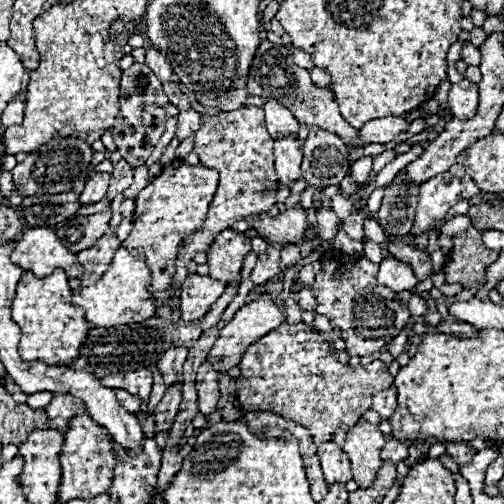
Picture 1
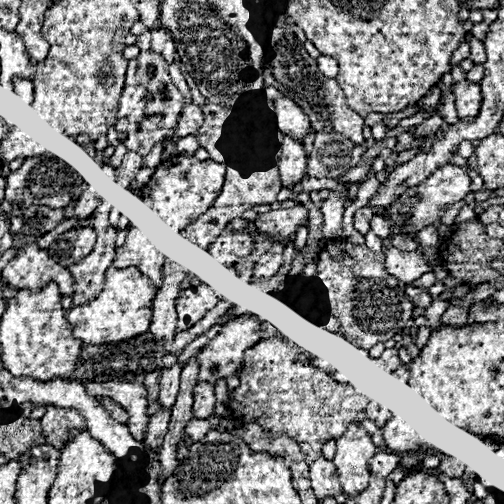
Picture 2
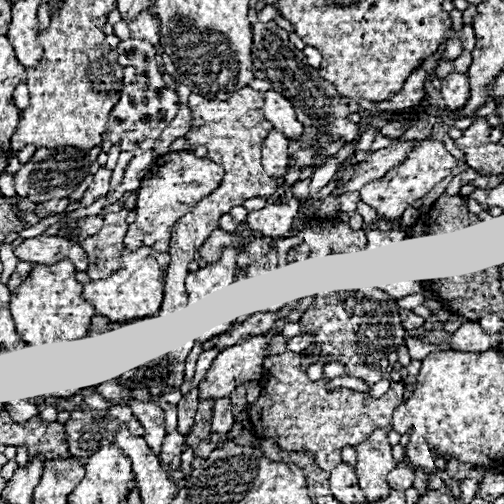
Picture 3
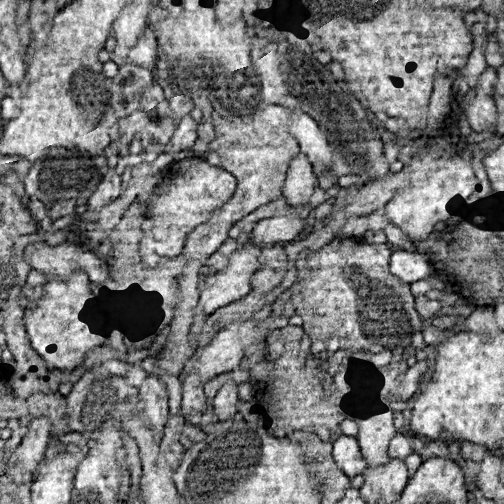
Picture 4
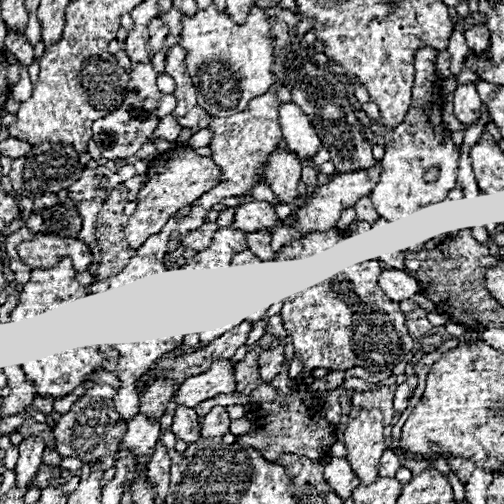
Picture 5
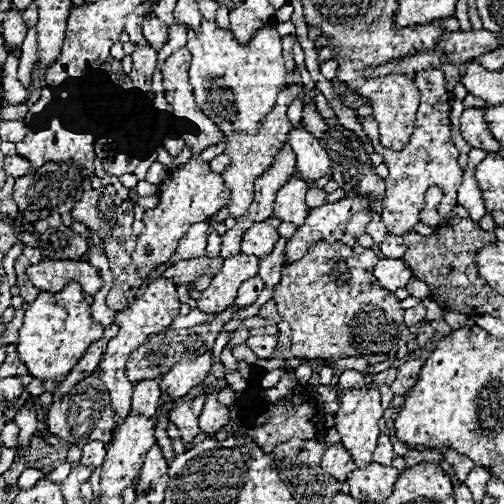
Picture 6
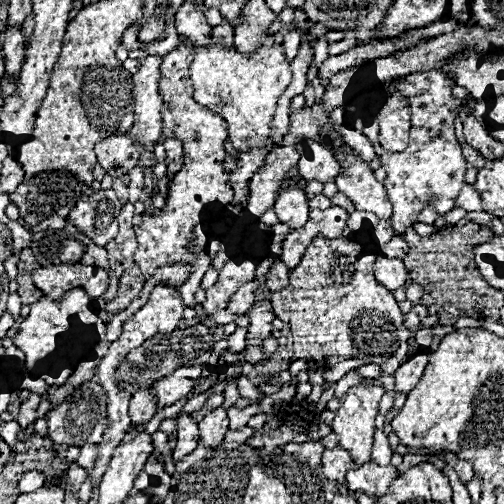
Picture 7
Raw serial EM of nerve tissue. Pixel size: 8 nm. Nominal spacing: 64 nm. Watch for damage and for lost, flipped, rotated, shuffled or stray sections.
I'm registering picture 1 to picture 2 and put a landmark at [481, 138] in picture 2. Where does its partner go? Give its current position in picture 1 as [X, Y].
[478, 143]

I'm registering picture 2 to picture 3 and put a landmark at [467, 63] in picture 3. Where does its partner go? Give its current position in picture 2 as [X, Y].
[480, 79]

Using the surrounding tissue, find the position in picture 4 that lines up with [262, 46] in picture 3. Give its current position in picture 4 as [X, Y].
[284, 59]

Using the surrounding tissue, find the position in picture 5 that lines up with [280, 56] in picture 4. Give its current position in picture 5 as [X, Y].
[263, 46]

